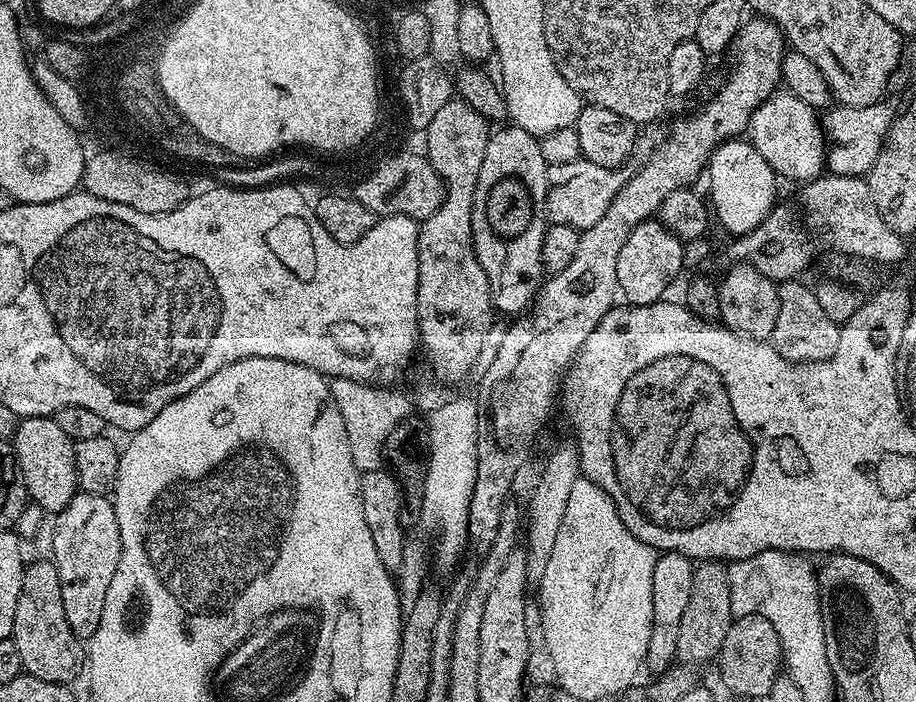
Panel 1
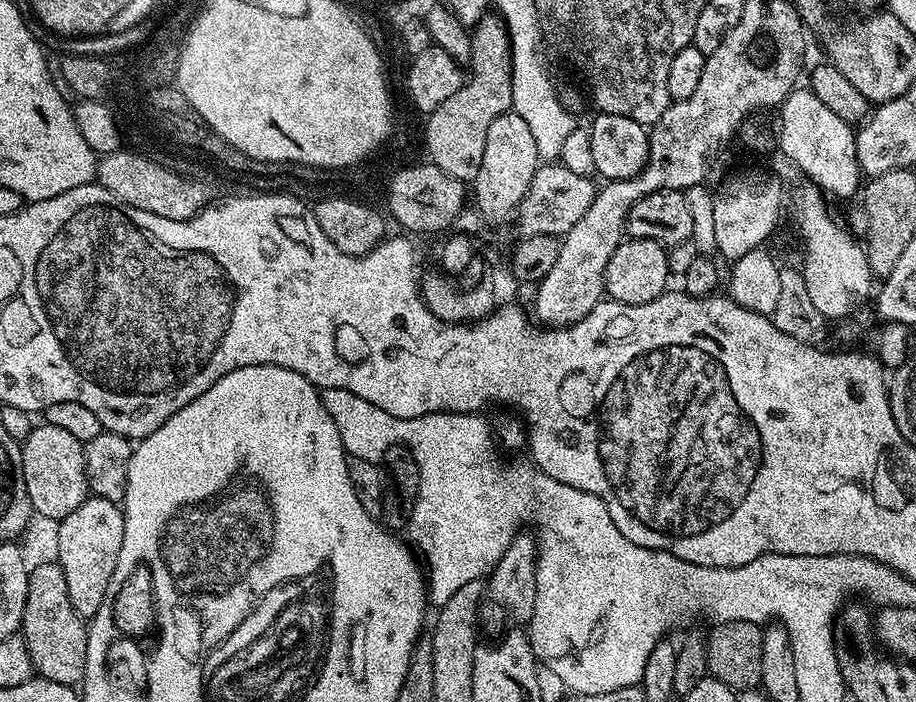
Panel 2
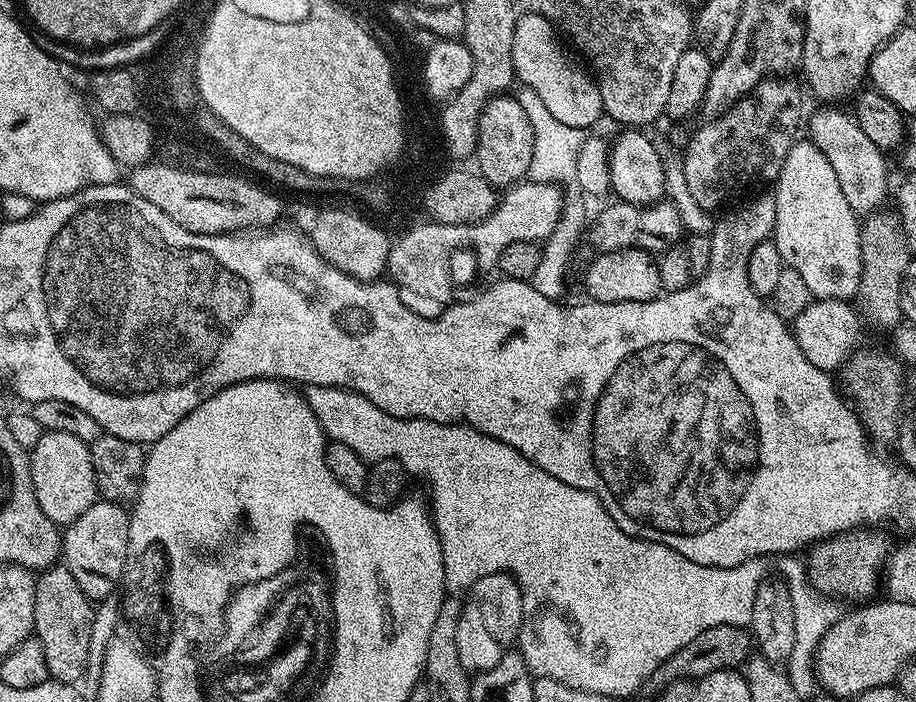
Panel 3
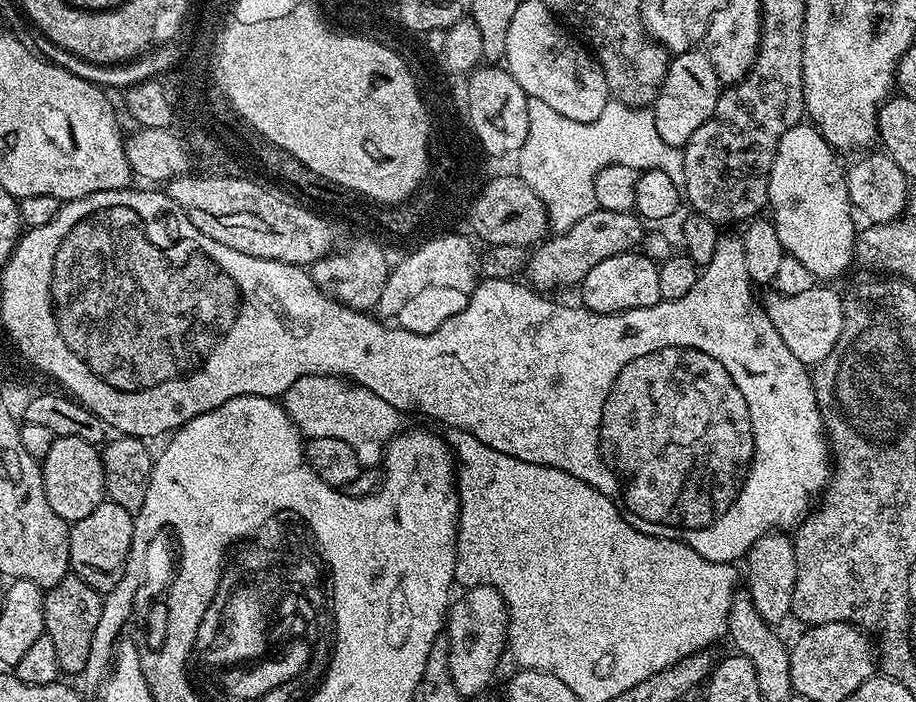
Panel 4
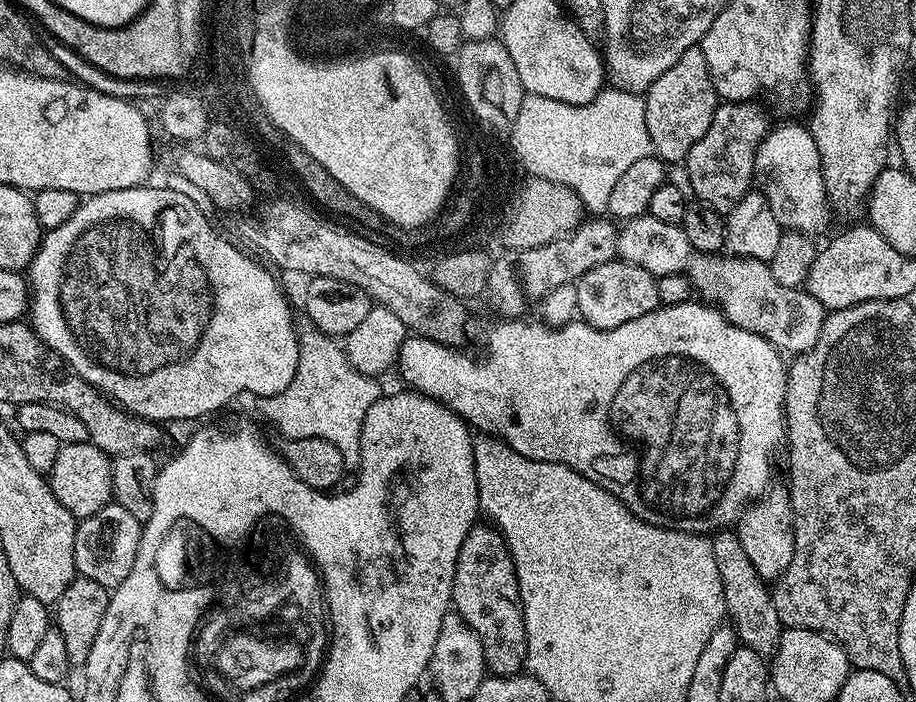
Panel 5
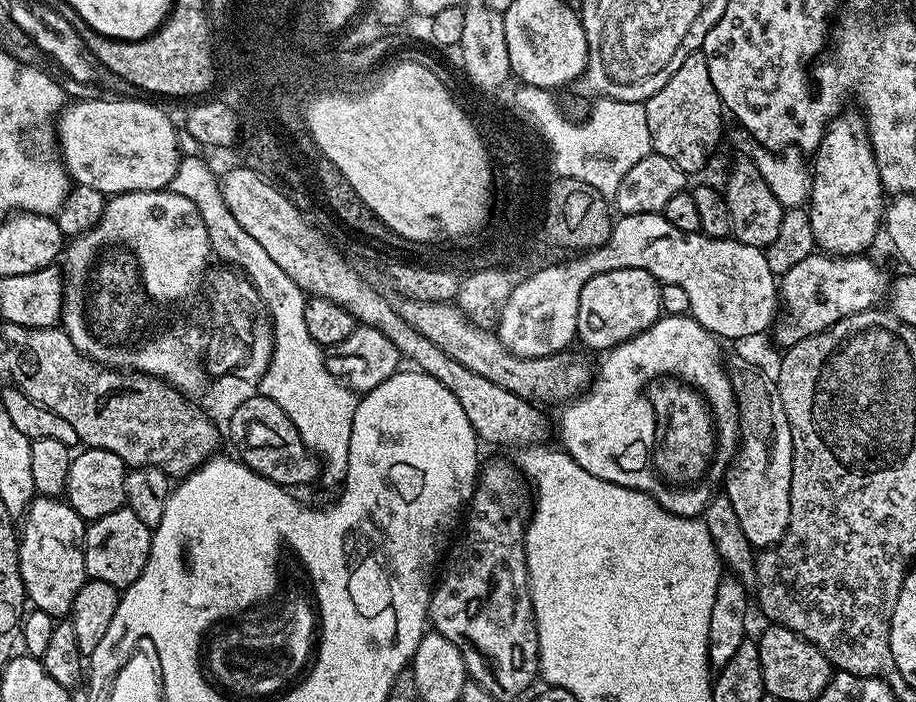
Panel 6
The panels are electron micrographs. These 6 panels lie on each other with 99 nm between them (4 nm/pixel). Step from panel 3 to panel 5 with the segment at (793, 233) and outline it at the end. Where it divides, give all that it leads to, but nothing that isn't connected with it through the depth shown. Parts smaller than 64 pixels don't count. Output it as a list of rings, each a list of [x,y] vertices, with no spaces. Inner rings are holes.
[[[796,122],[771,129],[755,152],[755,177],[760,191],[770,203],[780,227],[787,231],[817,235],[828,224],[830,205],[825,194],[821,155],[811,129]]]

